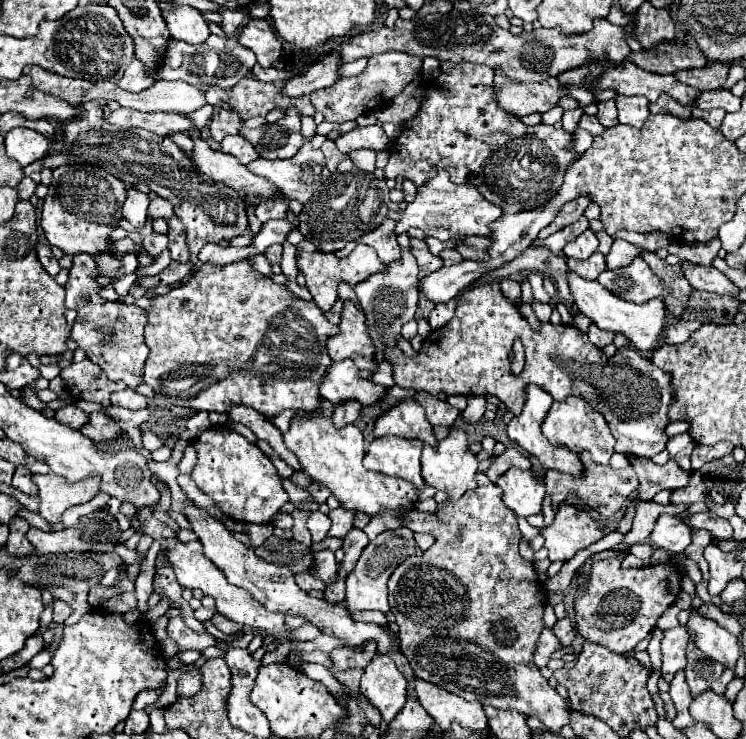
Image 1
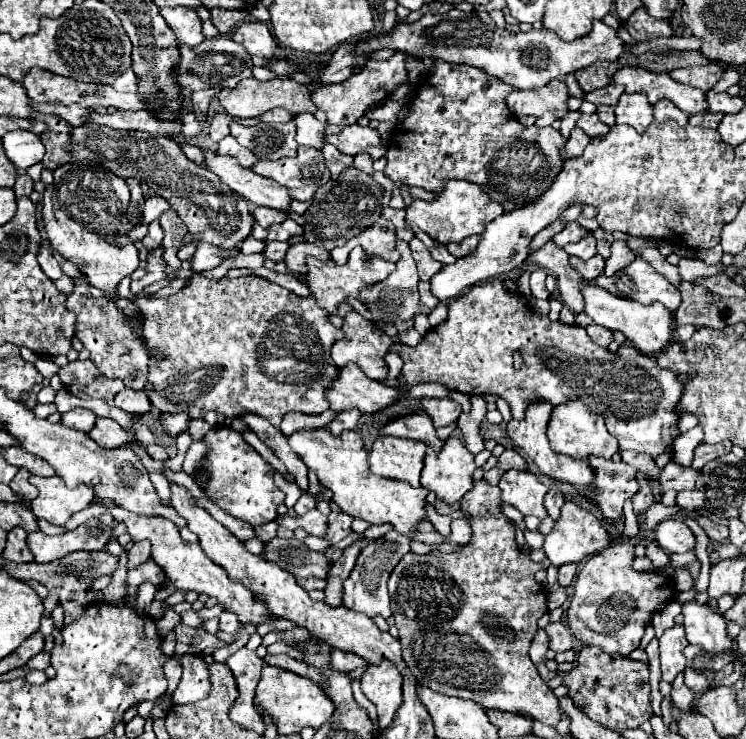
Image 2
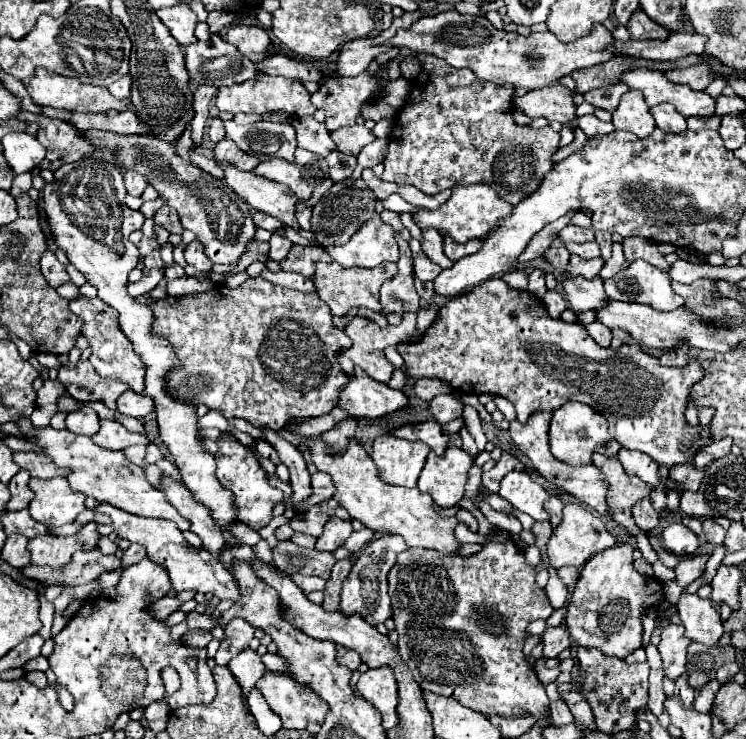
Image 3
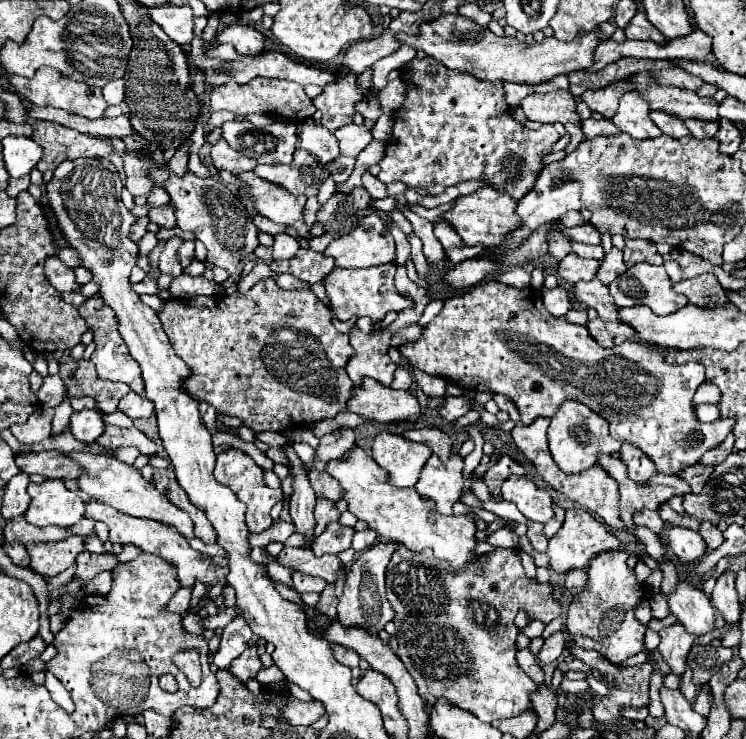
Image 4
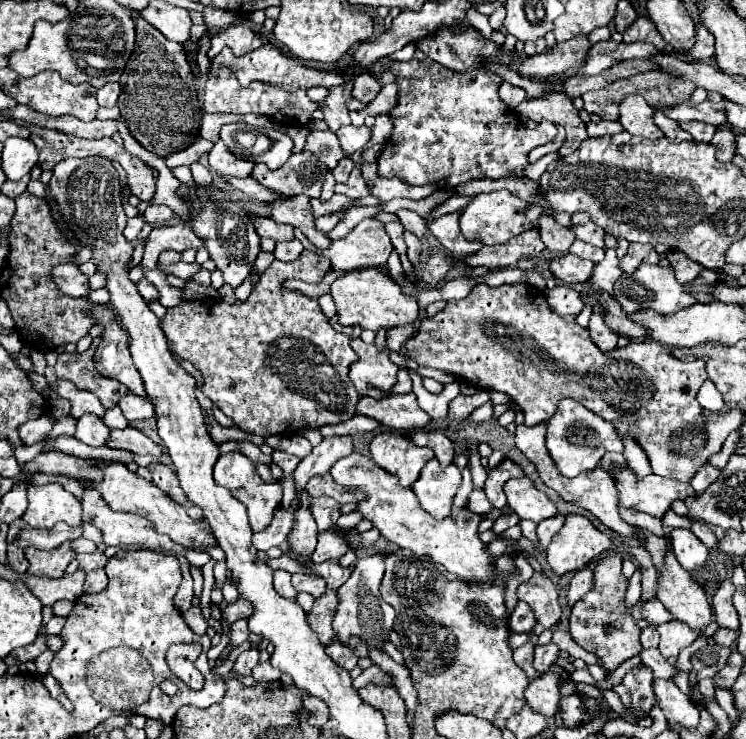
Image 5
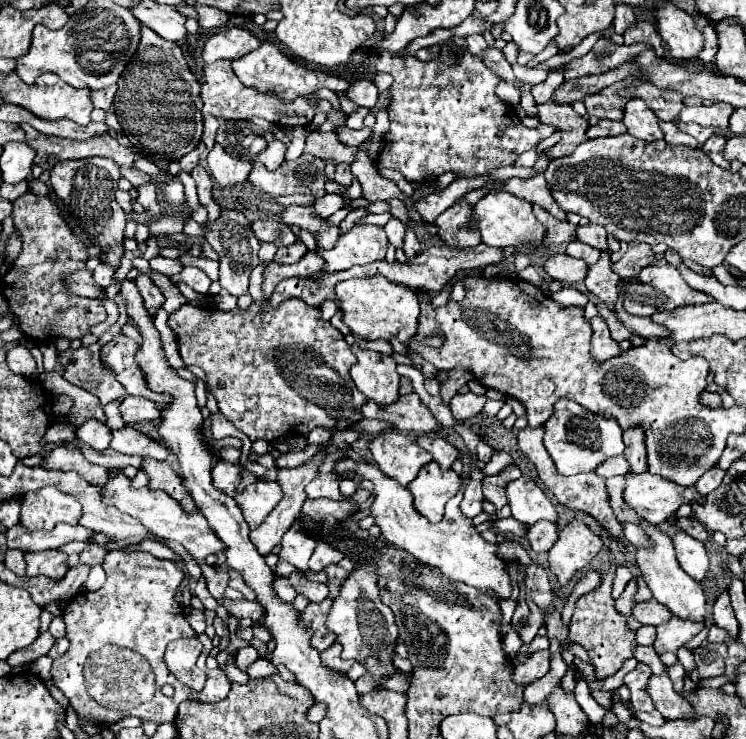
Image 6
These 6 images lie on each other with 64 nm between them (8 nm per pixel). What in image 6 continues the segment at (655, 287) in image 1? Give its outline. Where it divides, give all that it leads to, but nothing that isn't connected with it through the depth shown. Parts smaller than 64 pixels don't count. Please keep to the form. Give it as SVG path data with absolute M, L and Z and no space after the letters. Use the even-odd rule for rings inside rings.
M652 264L652 266L642 268L636 278L620 280L618 282L618 296L622 298L622 304L624 304L626 312L634 314L634 316L648 316L648 314L654 314L654 312L668 312L668 310L674 310L674 308L680 308L680 306L704 304L704 302L712 302L714 300L708 294L690 288L682 280L680 272L674 266L670 266L670 264L664 264L664 266Z

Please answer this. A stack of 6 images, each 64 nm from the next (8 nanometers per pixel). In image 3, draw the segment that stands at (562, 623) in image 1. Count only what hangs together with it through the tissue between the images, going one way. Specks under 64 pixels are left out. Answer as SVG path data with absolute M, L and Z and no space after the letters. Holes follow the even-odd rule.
M548 626L546 632L542 634L544 642L544 656L546 658L556 658L562 650L570 648L570 634L564 626Z

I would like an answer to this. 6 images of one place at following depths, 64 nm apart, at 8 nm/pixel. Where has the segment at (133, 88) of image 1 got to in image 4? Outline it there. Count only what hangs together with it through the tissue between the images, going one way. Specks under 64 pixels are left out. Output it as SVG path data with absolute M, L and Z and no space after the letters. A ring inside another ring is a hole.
M124 78L114 80L114 82L110 82L108 86L102 88L104 98L108 100L108 104L120 104L120 102L124 100L124 90L126 90L126 82L124 82Z

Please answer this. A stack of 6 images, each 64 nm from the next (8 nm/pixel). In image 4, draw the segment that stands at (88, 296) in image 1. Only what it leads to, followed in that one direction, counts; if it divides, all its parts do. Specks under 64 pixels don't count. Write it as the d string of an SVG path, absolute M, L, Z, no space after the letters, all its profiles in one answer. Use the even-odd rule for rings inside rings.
M92 298L92 300L86 300L82 306L76 308L78 314L88 322L88 328L92 330L94 334L94 344L96 344L96 350L92 354L92 362L96 366L96 372L98 376L102 376L104 380L118 380L118 382L126 382L132 392L136 394L144 394L144 382L142 382L142 374L138 370L138 362L134 362L134 358L130 356L130 352L126 350L126 342L122 342L122 336L118 332L118 320L116 320L116 314L110 306L106 306L102 300L98 298Z

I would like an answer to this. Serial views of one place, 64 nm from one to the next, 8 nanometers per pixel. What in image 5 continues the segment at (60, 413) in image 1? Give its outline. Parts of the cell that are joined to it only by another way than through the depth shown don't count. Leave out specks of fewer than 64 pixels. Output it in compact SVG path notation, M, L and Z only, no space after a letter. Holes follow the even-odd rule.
M84 414L82 418L76 420L74 438L78 438L84 444L104 446L104 442L108 440L108 434L110 434L110 428L102 422L102 418L94 414Z

